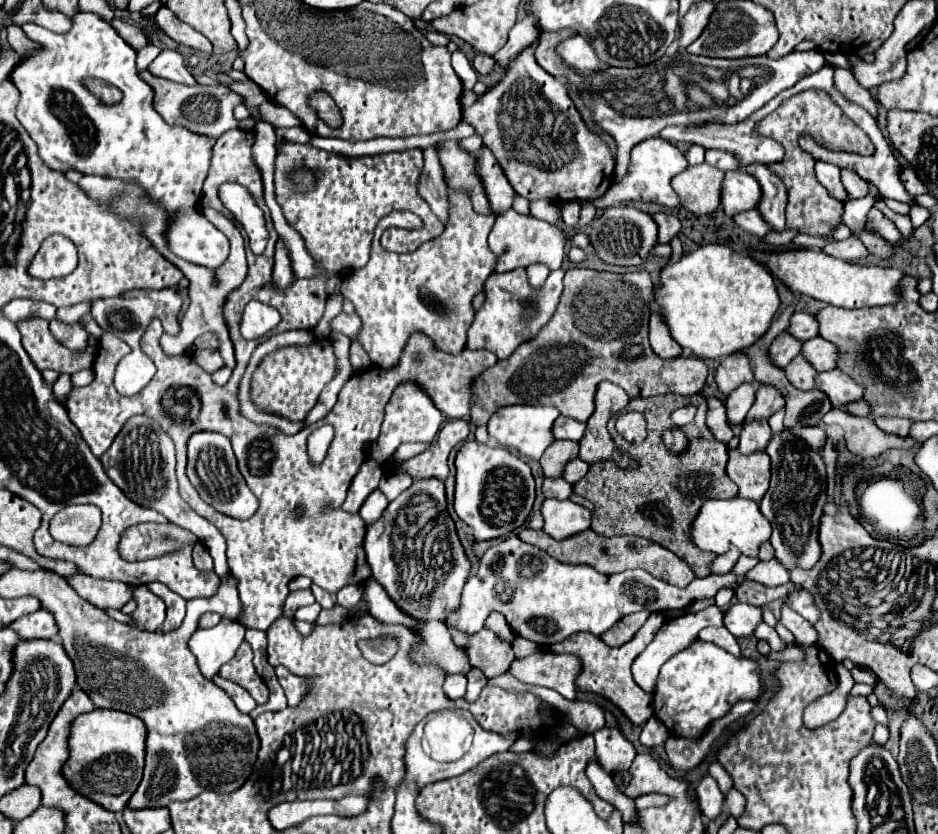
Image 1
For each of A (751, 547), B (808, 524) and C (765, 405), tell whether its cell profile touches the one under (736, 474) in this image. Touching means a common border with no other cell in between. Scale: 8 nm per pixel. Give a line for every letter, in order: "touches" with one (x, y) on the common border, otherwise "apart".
A: touches (747, 498)
B: touches (770, 474)
C: apart

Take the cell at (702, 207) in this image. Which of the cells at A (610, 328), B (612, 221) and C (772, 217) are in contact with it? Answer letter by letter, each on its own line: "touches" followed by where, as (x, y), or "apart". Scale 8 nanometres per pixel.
A: apart
B: apart
C: apart

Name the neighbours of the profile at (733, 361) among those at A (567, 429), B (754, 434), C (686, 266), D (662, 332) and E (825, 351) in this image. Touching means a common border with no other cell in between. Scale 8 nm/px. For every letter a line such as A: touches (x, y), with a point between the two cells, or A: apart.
A: apart
B: apart
C: touches (729, 354)
D: apart
E: apart

